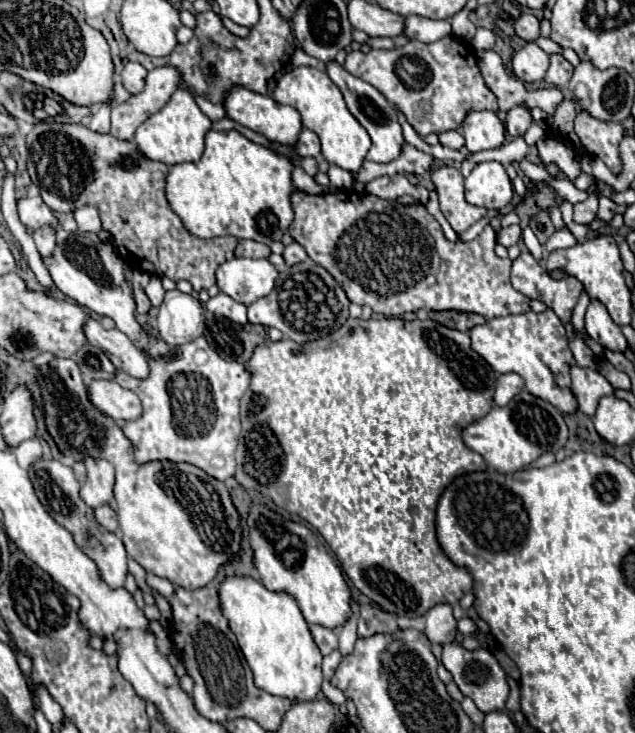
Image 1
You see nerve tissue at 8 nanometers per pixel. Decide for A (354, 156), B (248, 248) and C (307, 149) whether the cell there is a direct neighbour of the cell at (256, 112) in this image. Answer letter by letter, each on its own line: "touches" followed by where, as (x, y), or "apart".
A: touches (289, 106)
B: apart
C: touches (298, 138)

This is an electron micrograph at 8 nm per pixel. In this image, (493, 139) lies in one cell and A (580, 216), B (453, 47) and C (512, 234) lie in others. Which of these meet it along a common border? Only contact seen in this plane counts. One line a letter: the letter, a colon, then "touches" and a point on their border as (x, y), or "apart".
A: apart
B: touches (474, 110)
C: apart

